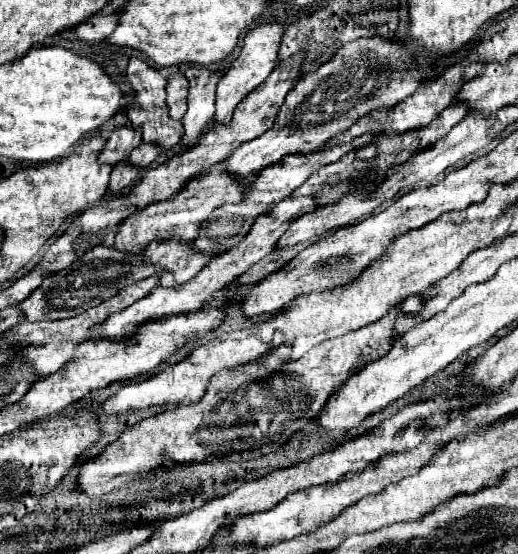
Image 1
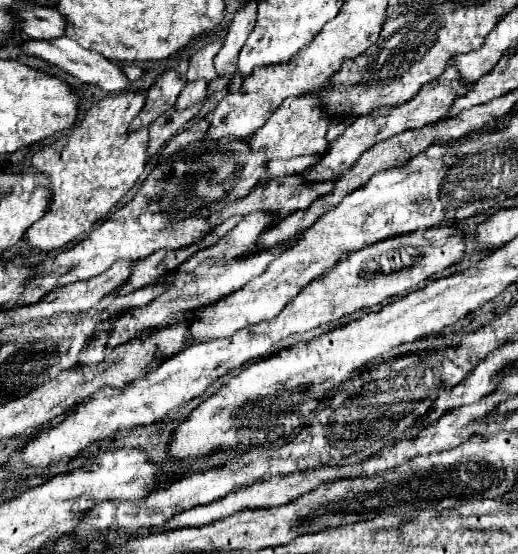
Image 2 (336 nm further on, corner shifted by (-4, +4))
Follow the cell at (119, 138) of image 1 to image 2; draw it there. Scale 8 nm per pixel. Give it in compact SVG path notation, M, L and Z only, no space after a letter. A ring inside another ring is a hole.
M182 60L176 68L164 72L152 82L152 86L148 88L148 98L142 112L130 122L132 132L142 126L148 126L162 112L170 110L176 104L176 98L186 84L186 72L188 72L188 60Z

